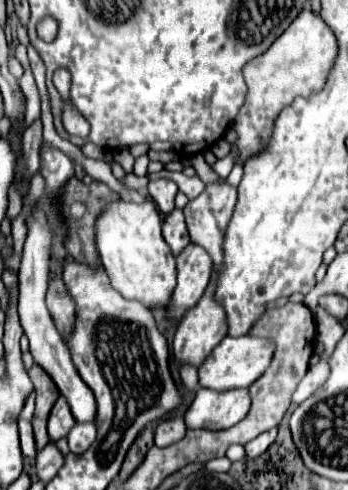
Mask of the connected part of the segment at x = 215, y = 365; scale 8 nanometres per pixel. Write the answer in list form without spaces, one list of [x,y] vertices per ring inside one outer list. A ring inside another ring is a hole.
[[[251,334],[233,338],[225,336],[219,346],[211,352],[211,356],[199,368],[199,386],[211,390],[231,390],[231,388],[249,388],[263,372],[269,368],[275,352],[275,344],[269,338],[253,338]]]

